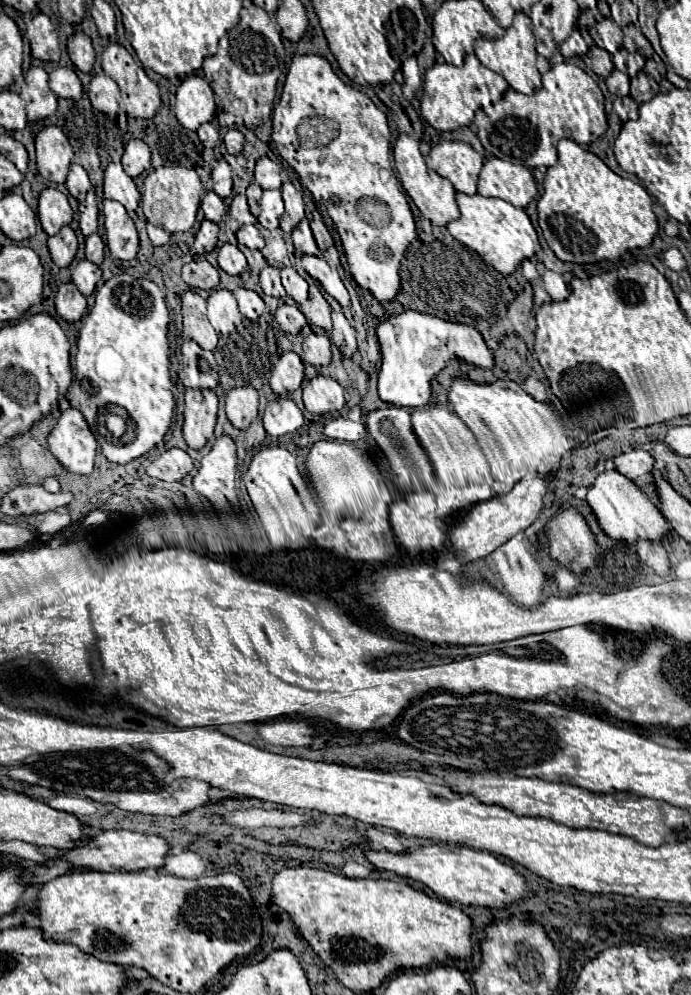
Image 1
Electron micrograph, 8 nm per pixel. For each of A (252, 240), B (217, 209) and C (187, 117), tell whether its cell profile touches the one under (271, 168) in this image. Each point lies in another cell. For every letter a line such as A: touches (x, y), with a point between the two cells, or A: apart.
A: apart
B: apart
C: apart

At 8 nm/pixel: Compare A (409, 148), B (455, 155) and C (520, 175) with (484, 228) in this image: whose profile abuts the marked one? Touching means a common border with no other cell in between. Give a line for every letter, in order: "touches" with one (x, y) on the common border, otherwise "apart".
A: touches (458, 210)
B: touches (466, 194)
C: touches (502, 200)

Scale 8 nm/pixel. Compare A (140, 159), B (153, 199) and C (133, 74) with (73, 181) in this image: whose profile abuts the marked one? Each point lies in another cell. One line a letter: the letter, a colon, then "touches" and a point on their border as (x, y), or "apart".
A: apart
B: apart
C: apart

